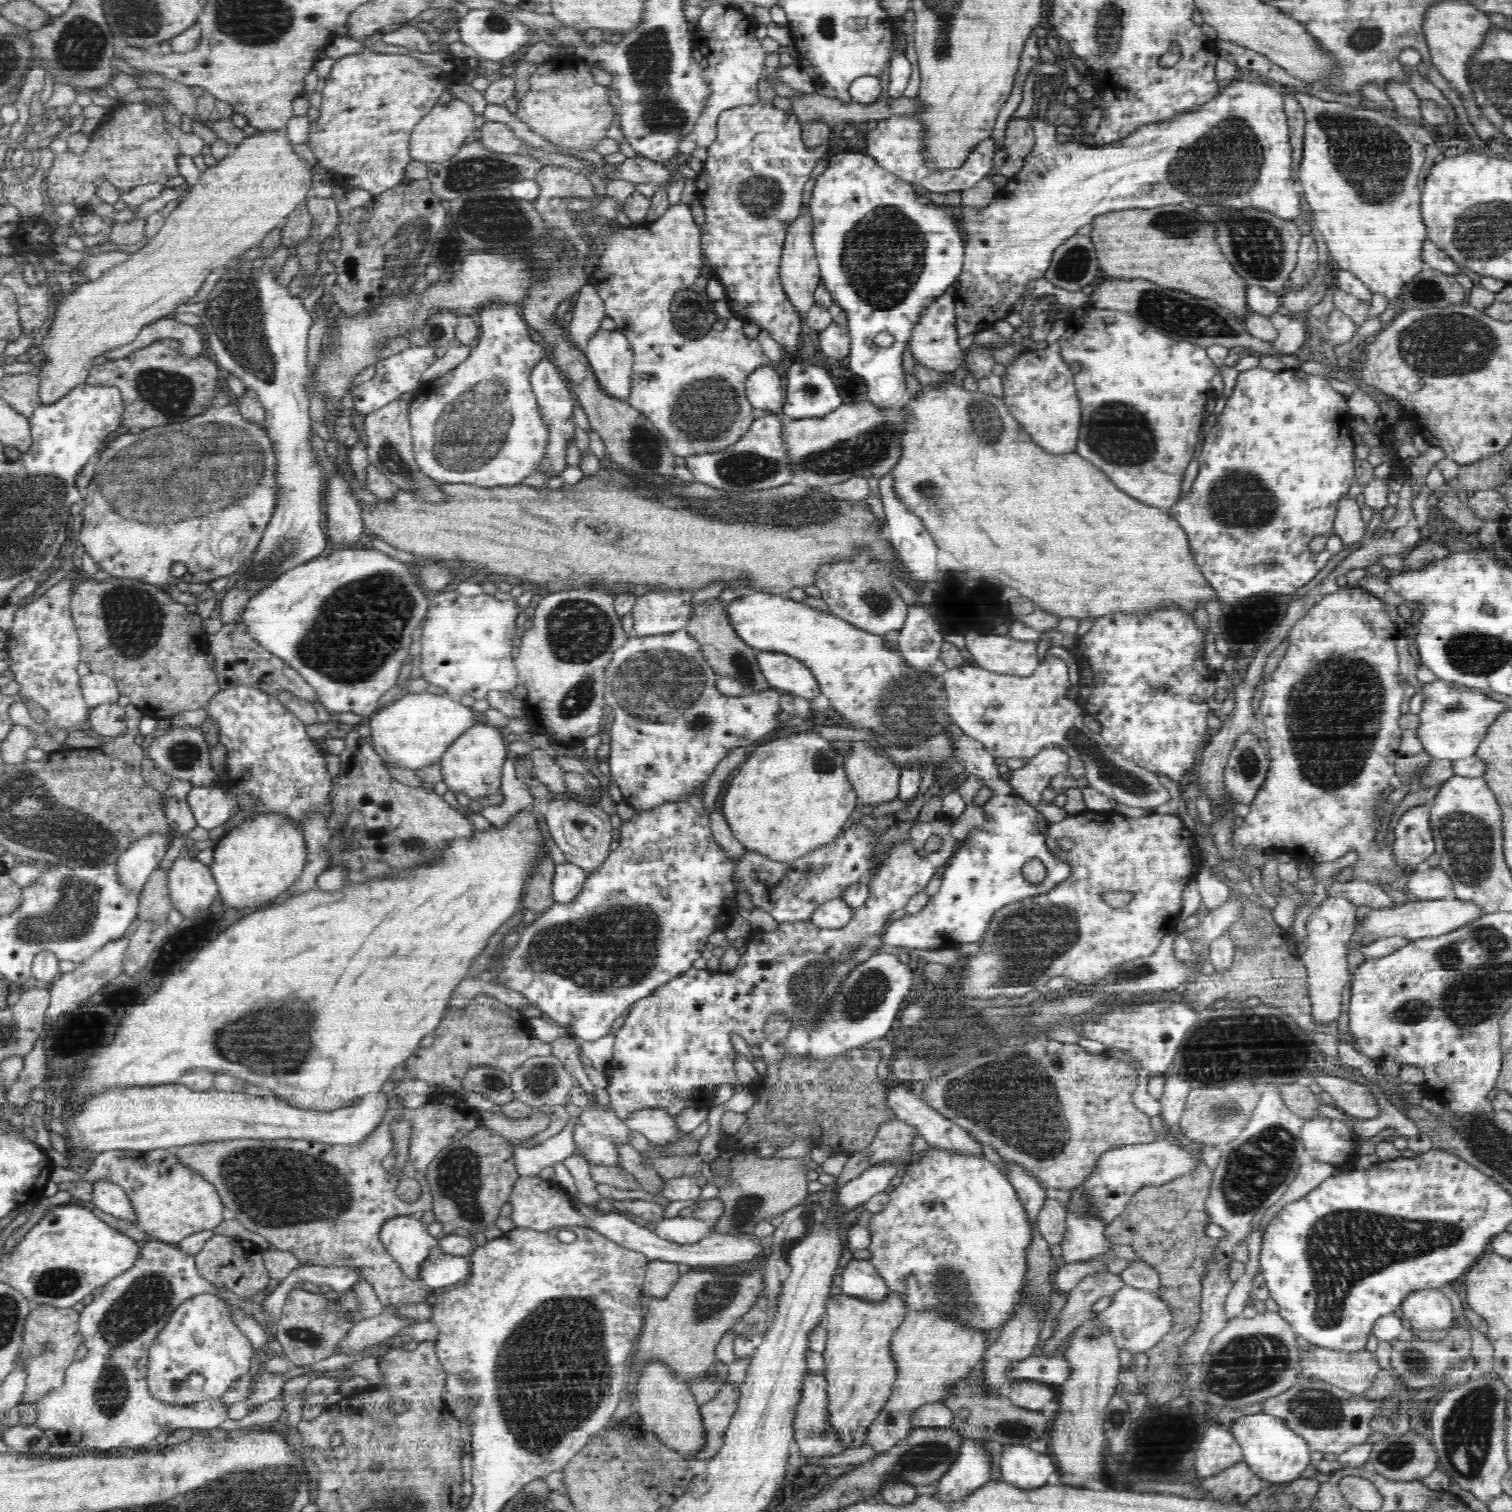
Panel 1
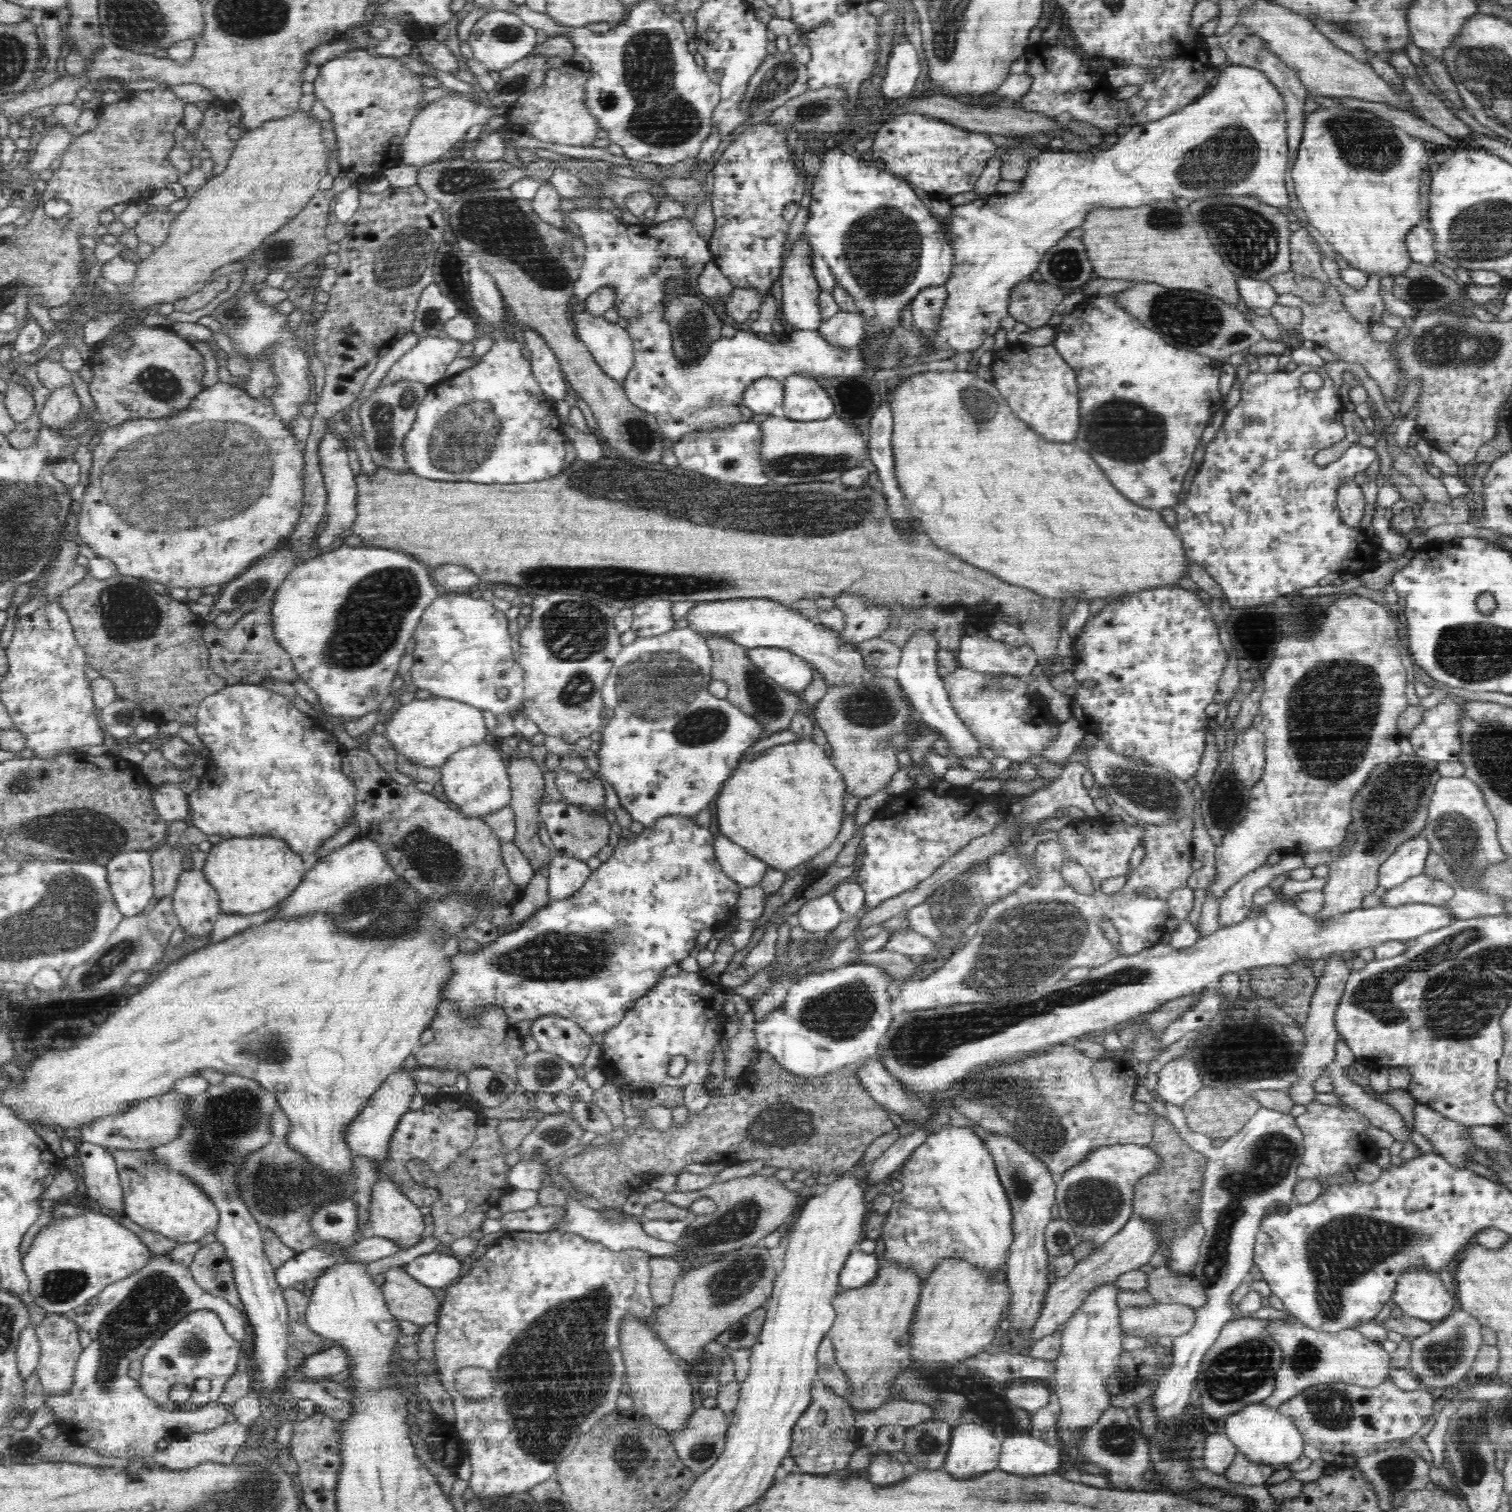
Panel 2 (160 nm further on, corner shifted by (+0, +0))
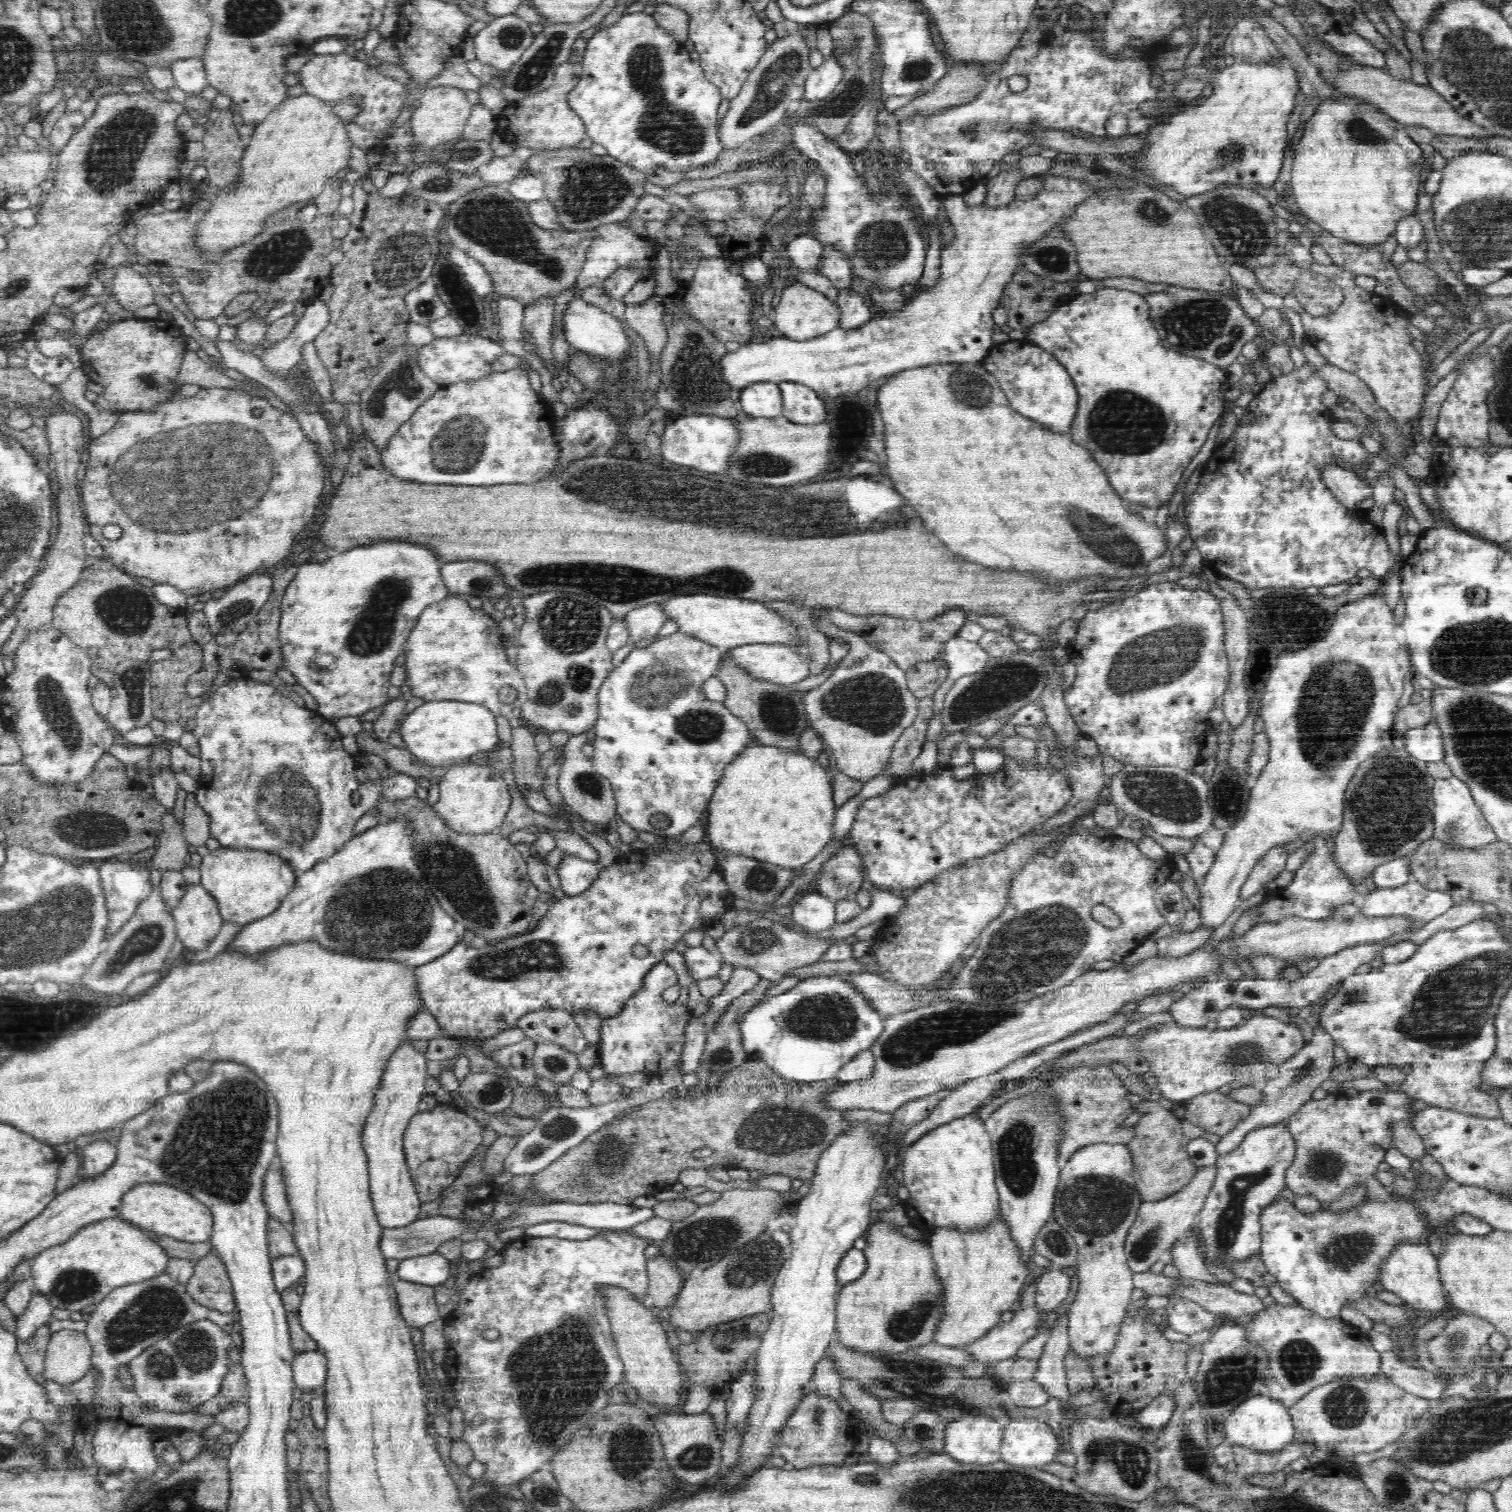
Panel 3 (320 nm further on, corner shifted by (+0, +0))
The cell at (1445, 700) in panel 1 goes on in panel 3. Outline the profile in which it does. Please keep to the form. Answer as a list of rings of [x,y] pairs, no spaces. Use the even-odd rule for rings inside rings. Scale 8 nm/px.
[[[1430,720],[1426,726],[1407,730],[1403,738],[1405,751],[1413,758],[1425,763],[1444,760],[1444,742],[1438,720]]]

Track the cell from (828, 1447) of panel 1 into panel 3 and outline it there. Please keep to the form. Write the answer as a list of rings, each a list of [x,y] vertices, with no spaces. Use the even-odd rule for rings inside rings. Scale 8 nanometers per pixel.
[[[809,1392],[784,1424],[784,1432],[780,1434],[780,1448],[776,1448],[772,1455],[786,1459],[789,1467],[796,1470],[814,1465],[842,1466],[845,1458],[854,1453],[860,1434],[852,1413],[844,1412],[828,1396]]]

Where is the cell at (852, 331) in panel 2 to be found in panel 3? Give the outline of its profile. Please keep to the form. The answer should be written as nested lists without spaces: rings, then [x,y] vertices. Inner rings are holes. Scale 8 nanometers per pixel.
[[[854,289],[839,291],[836,301],[840,311],[842,311],[840,322],[838,322],[838,327],[842,329],[858,328],[875,315],[875,311],[868,304],[868,300],[862,298]]]

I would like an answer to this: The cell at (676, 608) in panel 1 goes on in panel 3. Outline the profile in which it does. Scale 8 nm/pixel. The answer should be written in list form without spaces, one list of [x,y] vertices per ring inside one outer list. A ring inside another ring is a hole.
[[[653,603],[632,610],[622,619],[627,626],[629,642],[635,643],[656,636],[667,621],[667,613],[663,604]]]

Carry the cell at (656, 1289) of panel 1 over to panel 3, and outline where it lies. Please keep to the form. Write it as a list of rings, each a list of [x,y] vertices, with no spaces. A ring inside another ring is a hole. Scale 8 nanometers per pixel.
[[[661,1255],[647,1259],[647,1275],[648,1300],[653,1306],[665,1311],[684,1286],[685,1275],[681,1274],[670,1260]]]

